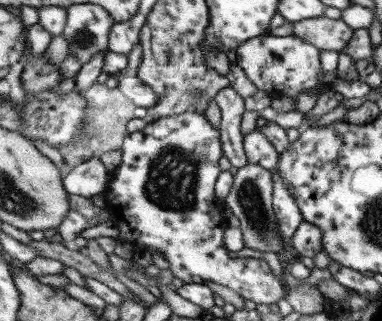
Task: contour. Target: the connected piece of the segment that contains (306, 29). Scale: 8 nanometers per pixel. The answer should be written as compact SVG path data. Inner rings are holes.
M325 16L296 21L292 29L292 36L313 44L320 51L337 53L342 52L353 31L341 18L329 19Z

